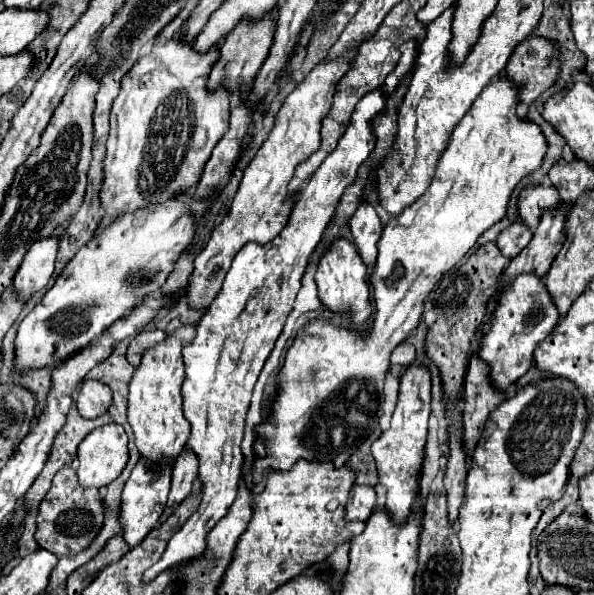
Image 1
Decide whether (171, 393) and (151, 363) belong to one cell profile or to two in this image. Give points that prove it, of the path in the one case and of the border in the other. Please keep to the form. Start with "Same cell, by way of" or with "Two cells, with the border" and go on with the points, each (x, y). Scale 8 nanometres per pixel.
Same cell, by way of (163, 374)

